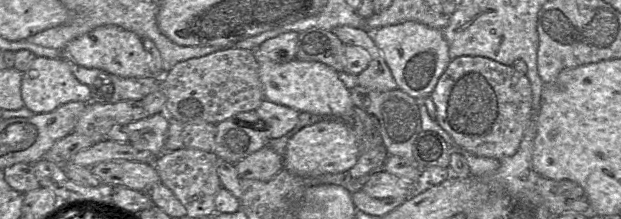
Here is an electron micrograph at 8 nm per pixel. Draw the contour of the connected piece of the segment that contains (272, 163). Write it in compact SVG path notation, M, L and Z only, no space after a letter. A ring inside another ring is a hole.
M267 145L239 161L235 169L240 179L269 181L283 169L283 158Z

